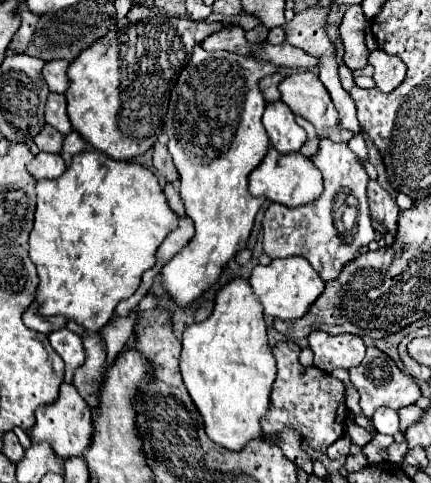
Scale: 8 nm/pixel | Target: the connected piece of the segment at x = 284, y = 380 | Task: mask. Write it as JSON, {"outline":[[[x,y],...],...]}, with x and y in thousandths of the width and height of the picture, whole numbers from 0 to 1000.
{"outline":[[[671,702],[633,718],[643,743],[643,785],[629,801],[629,834],[619,859],[606,867],[606,888],[615,901],[647,896],[657,884],[689,888],[731,934],[754,934],[777,917],[800,892],[800,801],[791,789],[749,772],[735,760],[703,760],[694,752],[694,714]]]}

